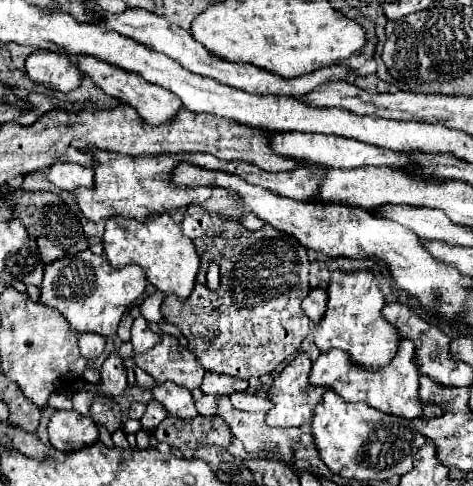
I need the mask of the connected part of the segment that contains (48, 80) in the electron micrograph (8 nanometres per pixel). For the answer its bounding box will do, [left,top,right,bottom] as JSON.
[25,51,81,93]

